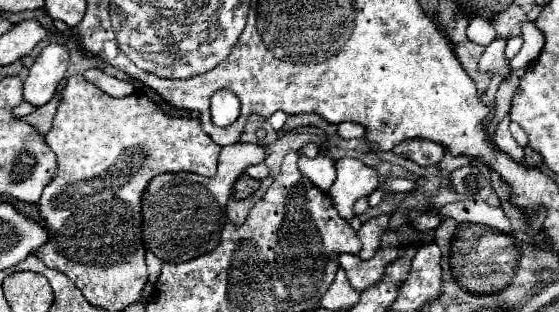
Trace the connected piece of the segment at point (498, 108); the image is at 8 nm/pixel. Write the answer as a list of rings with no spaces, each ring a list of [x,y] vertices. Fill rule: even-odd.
[[[523,69],[513,71],[511,77],[509,77],[507,81],[503,81],[503,83],[499,85],[499,89],[497,89],[497,95],[495,95],[495,115],[493,115],[491,123],[487,125],[487,133],[489,133],[489,137],[491,137],[491,143],[493,143],[493,135],[495,135],[495,129],[497,129],[499,121],[509,113],[511,97],[513,97],[513,93],[515,93],[515,89],[517,89],[521,77],[523,77],[523,73],[525,73]]]

